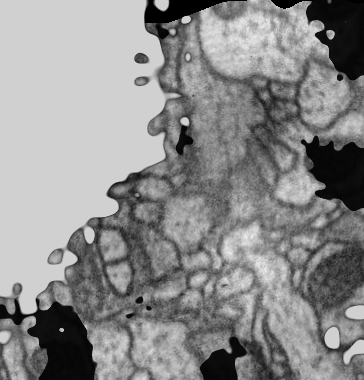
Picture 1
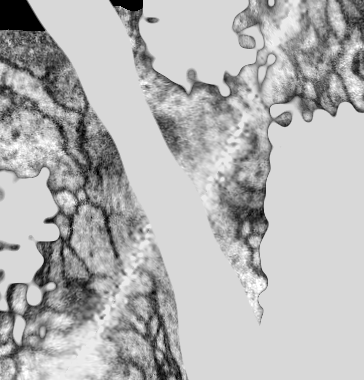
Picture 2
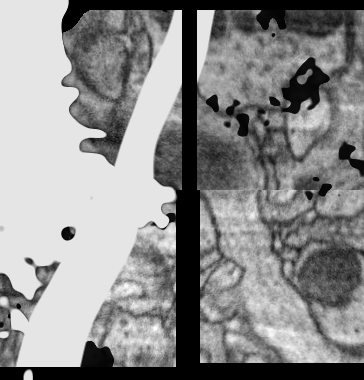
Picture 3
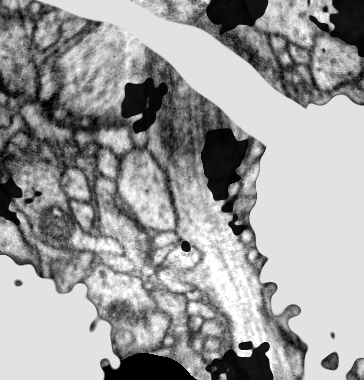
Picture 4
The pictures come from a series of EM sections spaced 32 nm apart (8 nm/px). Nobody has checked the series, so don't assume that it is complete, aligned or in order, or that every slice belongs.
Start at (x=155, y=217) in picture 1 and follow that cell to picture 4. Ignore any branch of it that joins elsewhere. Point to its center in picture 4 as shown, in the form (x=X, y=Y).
(x=108, y=165)

